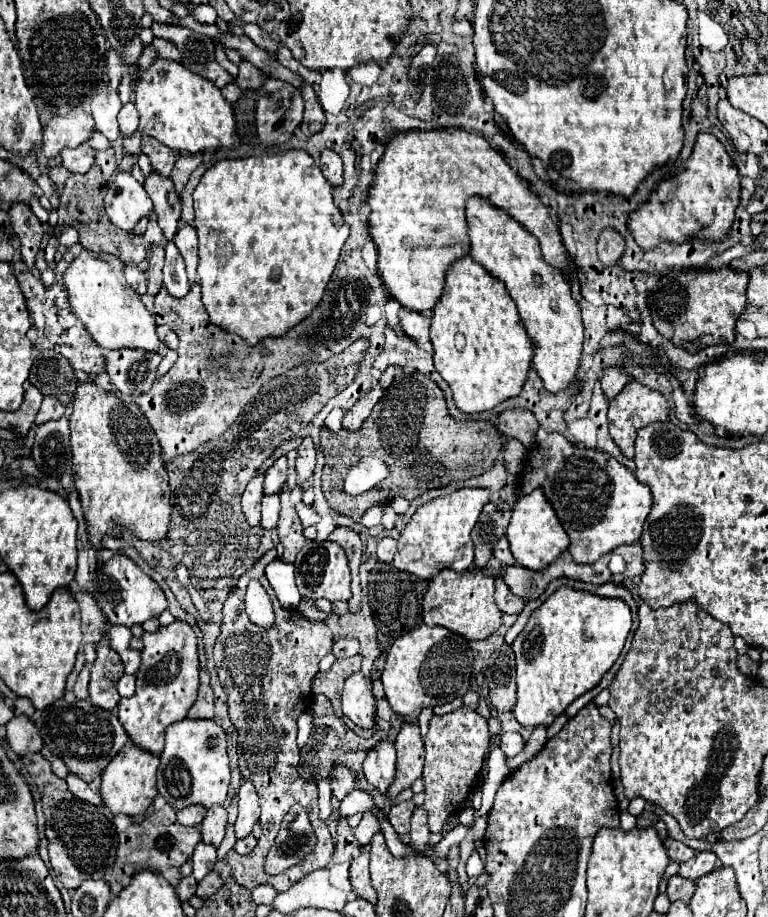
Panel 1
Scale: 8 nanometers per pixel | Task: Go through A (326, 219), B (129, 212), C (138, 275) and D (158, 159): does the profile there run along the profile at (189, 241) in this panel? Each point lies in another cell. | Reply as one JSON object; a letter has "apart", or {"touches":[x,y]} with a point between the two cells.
{"A":{"touches":[197,253]},"B":"apart","C":"apart","D":"apart"}

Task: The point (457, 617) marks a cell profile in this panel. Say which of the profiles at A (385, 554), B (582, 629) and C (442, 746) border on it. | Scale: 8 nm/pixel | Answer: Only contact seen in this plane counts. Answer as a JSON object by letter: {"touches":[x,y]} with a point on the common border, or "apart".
{"A":"apart","B":"apart","C":"apart"}

